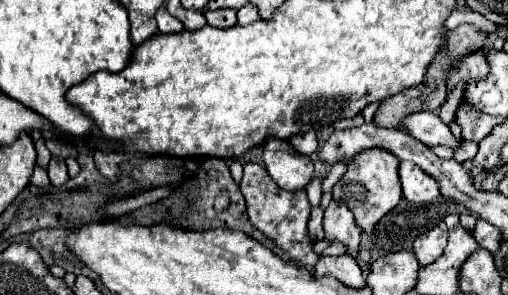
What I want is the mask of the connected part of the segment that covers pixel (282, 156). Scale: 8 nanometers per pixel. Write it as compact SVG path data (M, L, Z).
M267 140L263 162L271 178L285 190L305 188L313 178L313 162L301 156L287 140Z

